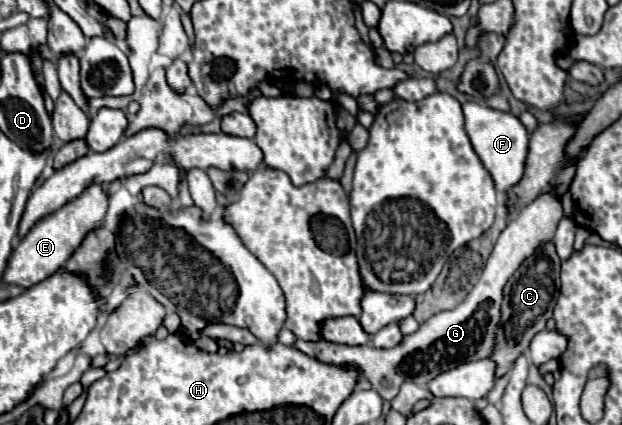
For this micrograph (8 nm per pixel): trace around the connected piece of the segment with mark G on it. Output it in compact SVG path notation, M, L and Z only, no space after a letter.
M556 191L540 193L530 205L526 205L516 217L508 221L508 227L500 233L494 245L494 251L484 267L484 273L474 285L474 289L470 291L470 295L456 309L442 311L434 315L434 319L428 319L426 323L422 323L416 333L406 335L402 343L398 343L396 347L376 349L374 345L352 347L352 345L336 345L328 341L298 339L296 349L304 351L310 357L316 357L322 363L356 367L372 383L372 389L378 391L378 395L386 401L392 401L398 395L398 389L404 383L404 379L424 387L434 377L438 377L440 373L446 373L452 367L490 357L494 353L496 331L500 327L500 317L502 317L504 287L508 279L516 273L516 269L524 263L524 259L528 259L540 249L540 245L552 241L562 215L564 215L562 201L556 195Z

